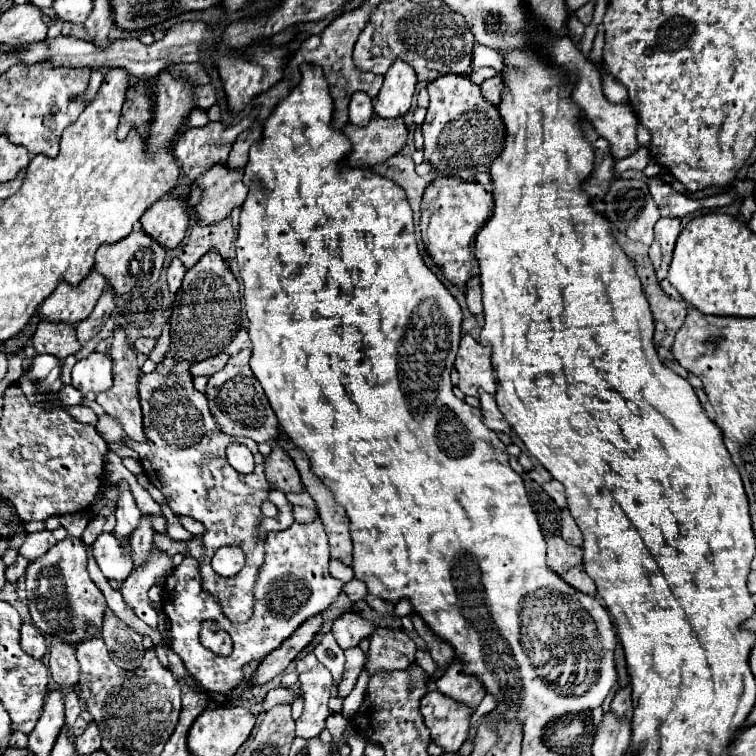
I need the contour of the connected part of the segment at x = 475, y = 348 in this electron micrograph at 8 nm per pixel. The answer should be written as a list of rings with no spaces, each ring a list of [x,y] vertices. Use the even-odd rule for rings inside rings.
[[[464,333],[456,355],[456,369],[460,375],[458,387],[464,395],[478,395],[478,389],[486,393],[496,391],[496,381],[490,365],[490,345],[480,345],[472,335]]]

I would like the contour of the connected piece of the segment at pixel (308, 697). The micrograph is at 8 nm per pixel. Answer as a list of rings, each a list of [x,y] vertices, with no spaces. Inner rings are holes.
[[[318,663],[318,667],[310,669],[308,673],[300,673],[298,683],[304,695],[304,713],[296,721],[296,737],[318,737],[324,729],[324,719],[330,713],[328,699],[332,675],[322,663]]]

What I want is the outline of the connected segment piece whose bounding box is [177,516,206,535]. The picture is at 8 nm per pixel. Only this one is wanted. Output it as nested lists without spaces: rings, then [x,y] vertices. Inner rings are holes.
[[[177,516],[182,526],[193,535],[204,534],[206,529],[204,525],[189,516]]]

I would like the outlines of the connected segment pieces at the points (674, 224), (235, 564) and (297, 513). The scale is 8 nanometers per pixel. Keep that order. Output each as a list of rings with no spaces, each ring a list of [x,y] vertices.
[[[660,219],[654,227],[654,243],[650,245],[650,253],[648,253],[662,291],[674,301],[680,301],[682,297],[668,283],[666,273],[670,267],[670,259],[672,259],[672,251],[674,251],[674,243],[678,235],[680,235],[680,219]]]
[[[220,547],[216,561],[212,561],[212,569],[224,577],[232,577],[238,569],[244,567],[244,553],[240,547]]]
[[[294,507],[292,513],[294,513],[294,519],[300,521],[300,523],[314,521],[314,517],[316,517],[316,511],[314,509],[308,509],[308,507]]]

